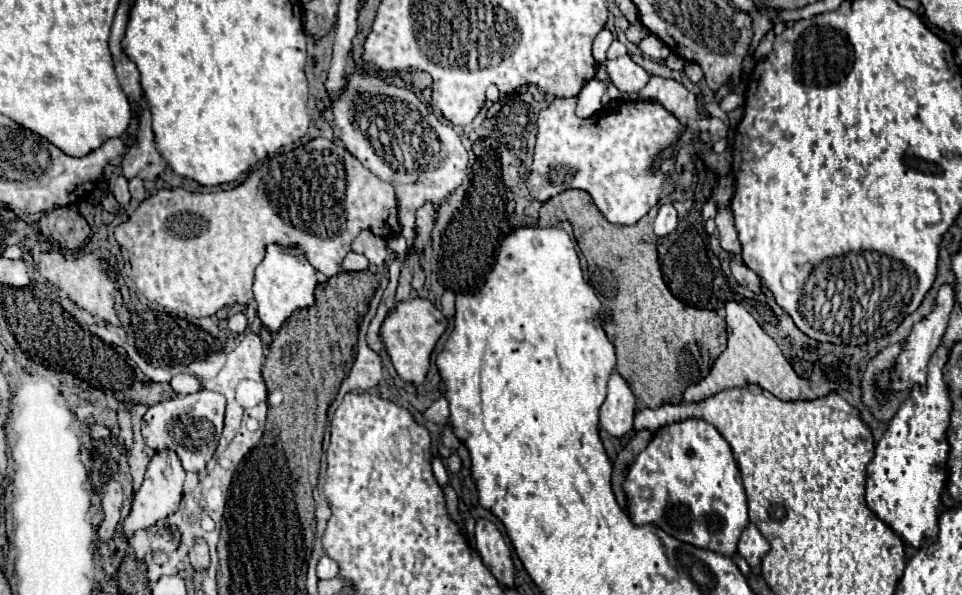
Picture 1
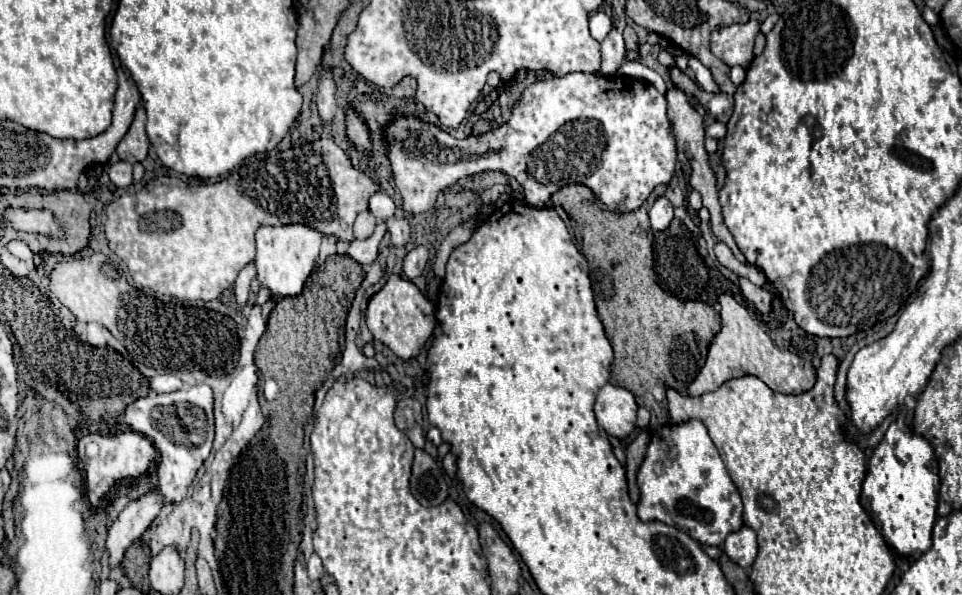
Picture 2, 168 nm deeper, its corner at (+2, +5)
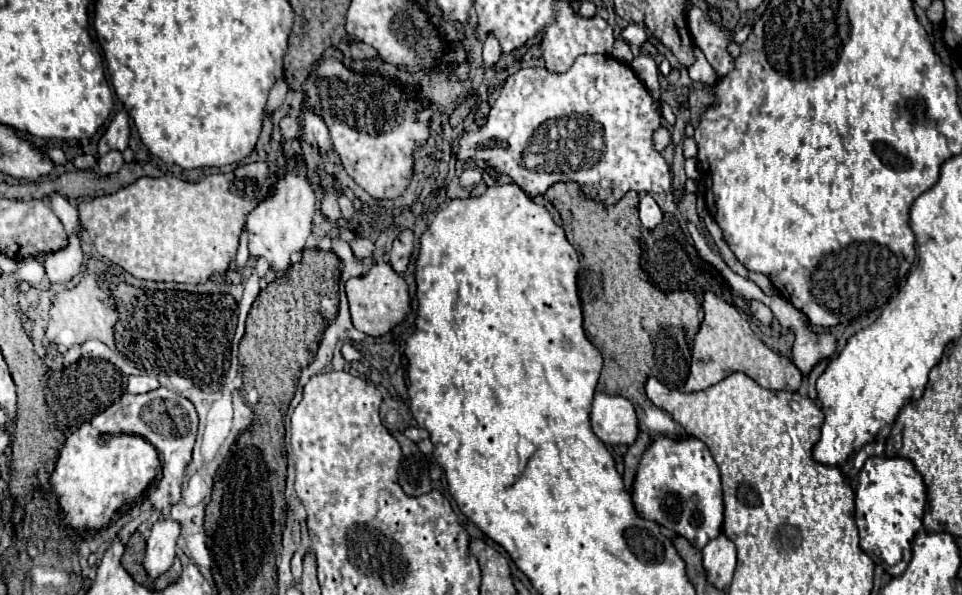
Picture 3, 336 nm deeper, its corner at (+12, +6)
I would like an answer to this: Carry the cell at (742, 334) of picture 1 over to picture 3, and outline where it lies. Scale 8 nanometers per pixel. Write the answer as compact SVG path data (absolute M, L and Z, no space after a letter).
M706 292L702 306L704 306L704 322L694 340L690 374L684 384L684 392L706 390L708 386L724 380L734 372L744 372L766 390L784 390L788 386L790 392L796 392L800 388L802 384L800 370L788 358L782 358L768 346L764 346L764 342L760 342L752 332L748 320L734 305L724 302L714 292Z

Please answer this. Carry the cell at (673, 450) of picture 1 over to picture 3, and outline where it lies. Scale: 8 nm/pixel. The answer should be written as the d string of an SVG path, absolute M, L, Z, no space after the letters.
M658 436L642 454L638 464L632 486L632 502L642 518L674 530L688 538L696 548L704 548L708 540L722 532L724 500L718 466L706 444L698 438L690 436L674 440L670 436Z

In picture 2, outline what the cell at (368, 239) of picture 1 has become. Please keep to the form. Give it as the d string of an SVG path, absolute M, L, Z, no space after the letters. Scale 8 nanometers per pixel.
M362 211L354 223L354 237L366 239L374 233L374 227L376 227L376 217L370 211Z

